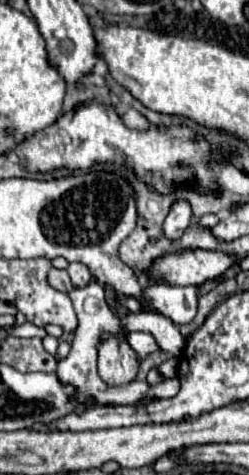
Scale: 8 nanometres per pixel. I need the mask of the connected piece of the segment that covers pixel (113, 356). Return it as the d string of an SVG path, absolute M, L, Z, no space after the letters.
M116 332L98 344L98 374L106 384L110 384L110 386L130 384L134 380L136 372L138 372L138 358L136 358L136 352L126 342L124 332Z

